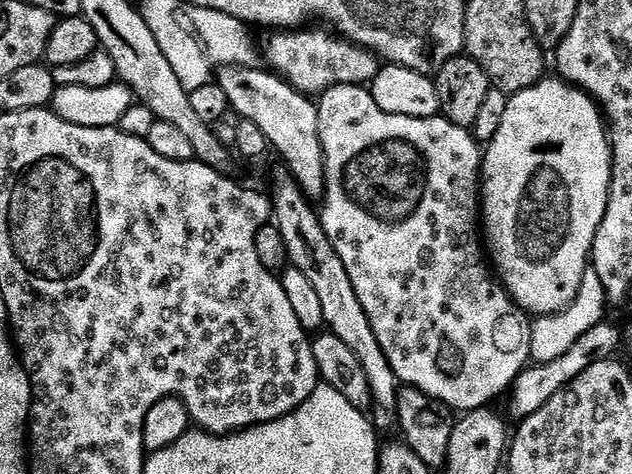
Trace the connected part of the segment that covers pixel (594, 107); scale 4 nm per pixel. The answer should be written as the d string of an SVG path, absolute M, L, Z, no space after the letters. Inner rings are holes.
M543 78L532 87L522 88L509 97L510 101L507 102L506 109L503 110L502 117L498 120L498 129L495 130L490 145L485 145L480 173L480 216L484 221L484 240L488 245L489 259L492 261L493 267L496 269L506 291L513 294L515 302L521 306L523 312L533 314L535 317L550 316L554 312L560 312L578 297L579 281L574 279L565 284L565 280L566 276L575 275L574 277L577 277L580 268L577 268L574 264L565 264L566 252L574 252L577 248L582 247L586 247L586 250L593 249L596 230L600 230L600 222L604 218L604 210L608 206L610 166L612 163L608 128L604 123L604 116L599 105L581 88L571 86L565 79L550 79ZM521 276L526 276L526 285L523 286L522 292L517 292L518 279Z

